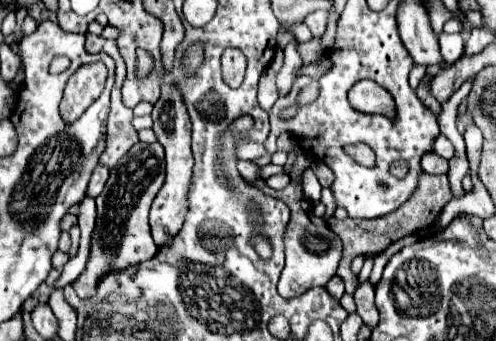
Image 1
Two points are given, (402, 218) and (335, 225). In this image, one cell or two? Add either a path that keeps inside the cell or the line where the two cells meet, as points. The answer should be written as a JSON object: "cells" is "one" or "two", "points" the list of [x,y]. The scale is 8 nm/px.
{"cells":"one","points":[[356,239]]}

